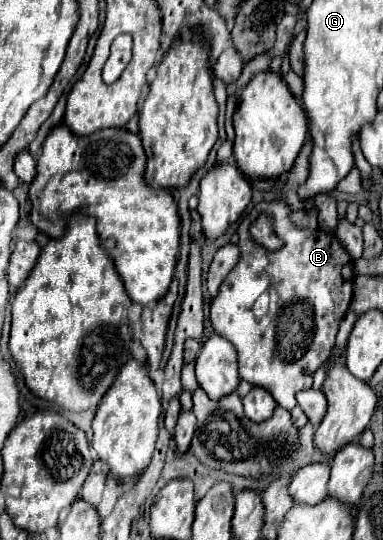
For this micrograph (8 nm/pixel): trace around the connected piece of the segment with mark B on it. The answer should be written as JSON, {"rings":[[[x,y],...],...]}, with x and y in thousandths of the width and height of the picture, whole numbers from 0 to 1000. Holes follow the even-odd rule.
{"rings":[[[681,374],[661,385],[650,404],[634,404],[624,419],[629,481],[619,496],[577,526],[577,541],[551,559],[546,593],[561,619],[593,626],[619,648],[624,696],[661,715],[681,715],[708,726],[718,744],[749,759],[765,759],[781,722],[817,715],[817,689],[849,674],[875,637],[885,596],[911,574],[922,533],[922,481],[890,456],[875,433],[807,430],[755,411],[755,385],[739,374]],[[708,393],[713,426],[739,444],[728,463],[697,463],[671,452],[661,437],[634,437],[634,419],[666,407],[666,396]],[[697,504],[723,530],[713,541],[708,578],[692,589],[666,589],[661,574],[619,548],[624,507]],[[734,548],[734,552],[718,552]]]}

